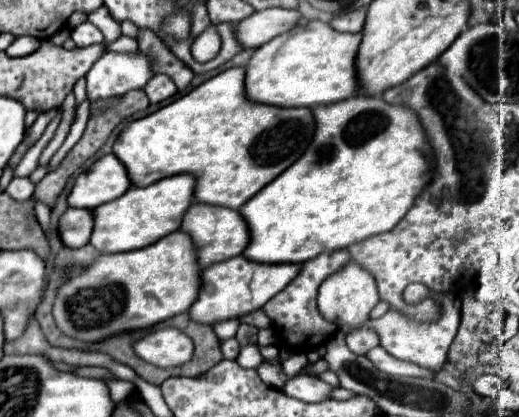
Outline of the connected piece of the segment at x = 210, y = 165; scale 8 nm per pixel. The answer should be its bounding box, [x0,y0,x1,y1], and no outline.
[114,68,314,210]

